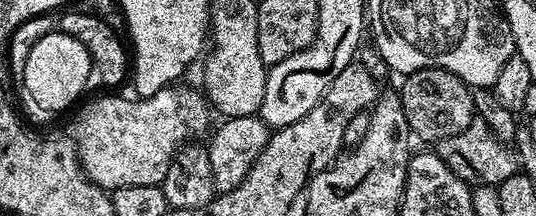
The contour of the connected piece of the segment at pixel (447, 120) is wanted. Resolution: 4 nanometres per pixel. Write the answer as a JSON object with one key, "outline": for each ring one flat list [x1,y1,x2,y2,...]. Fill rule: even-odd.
{"outline":[[421,69,415,73,405,74,406,81,400,88,404,115,408,119,408,127,415,138,437,143,444,139,452,139,452,135,460,135,468,123,474,118,474,89,463,83,452,71,443,69]]}

